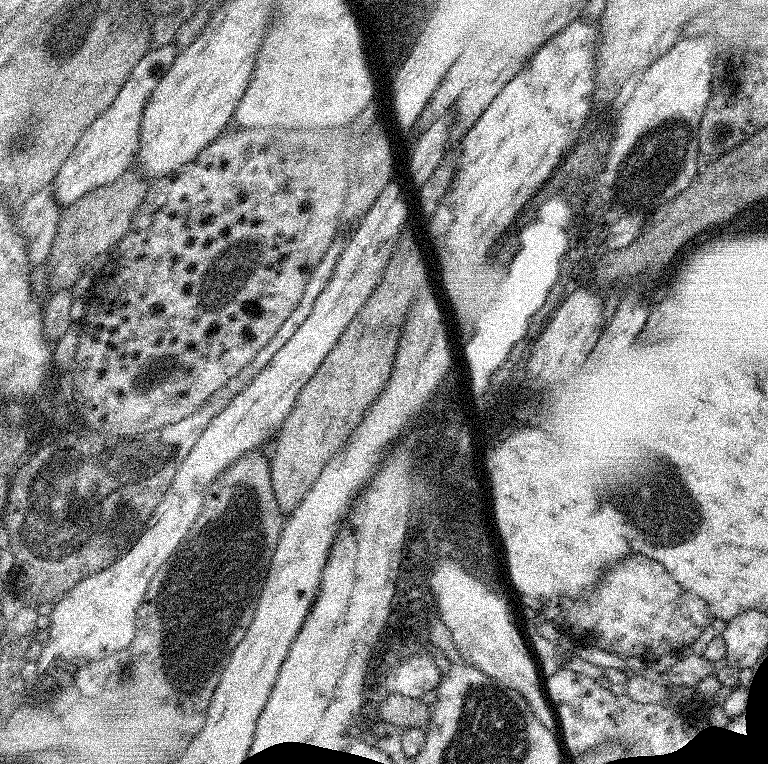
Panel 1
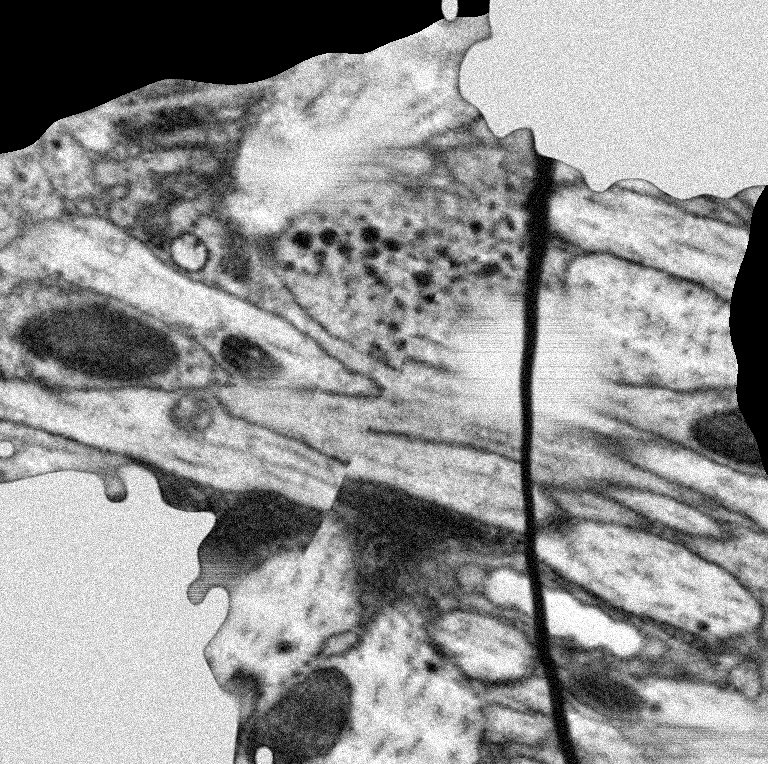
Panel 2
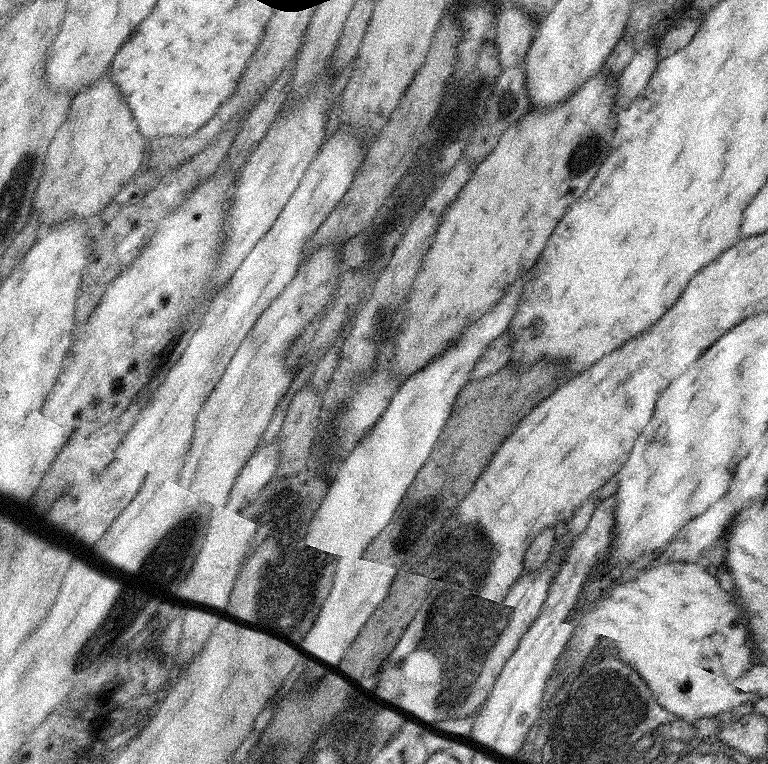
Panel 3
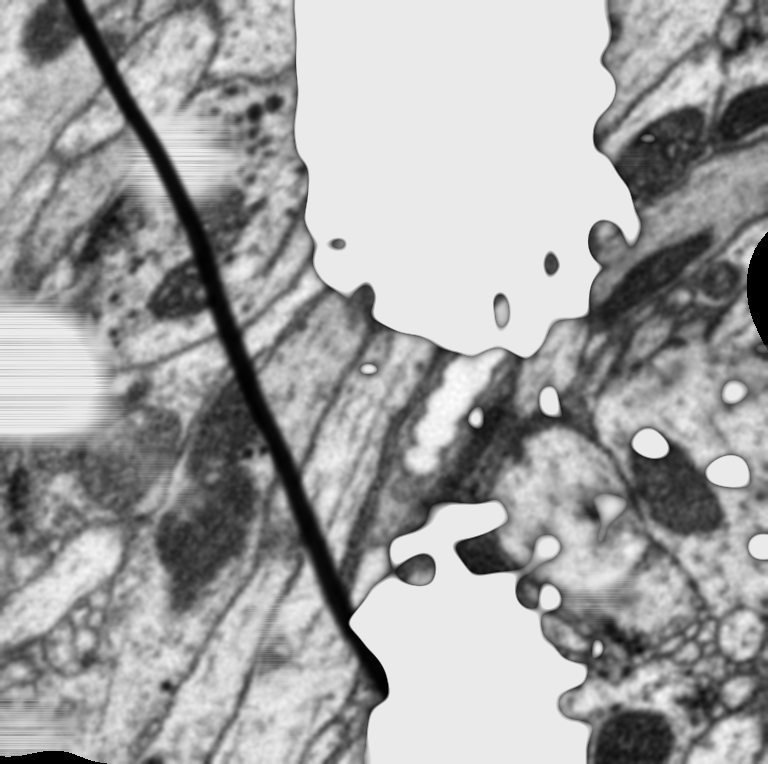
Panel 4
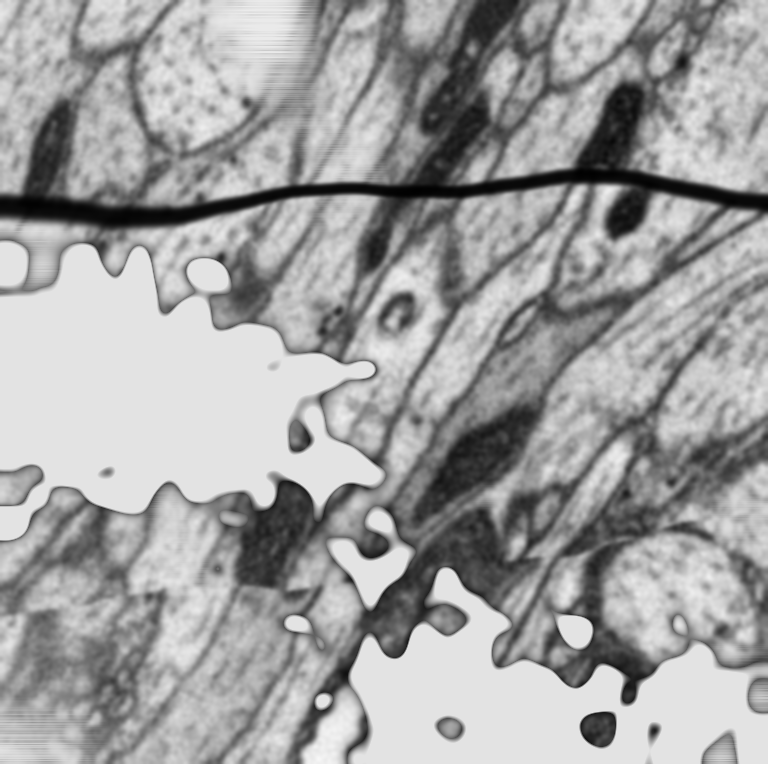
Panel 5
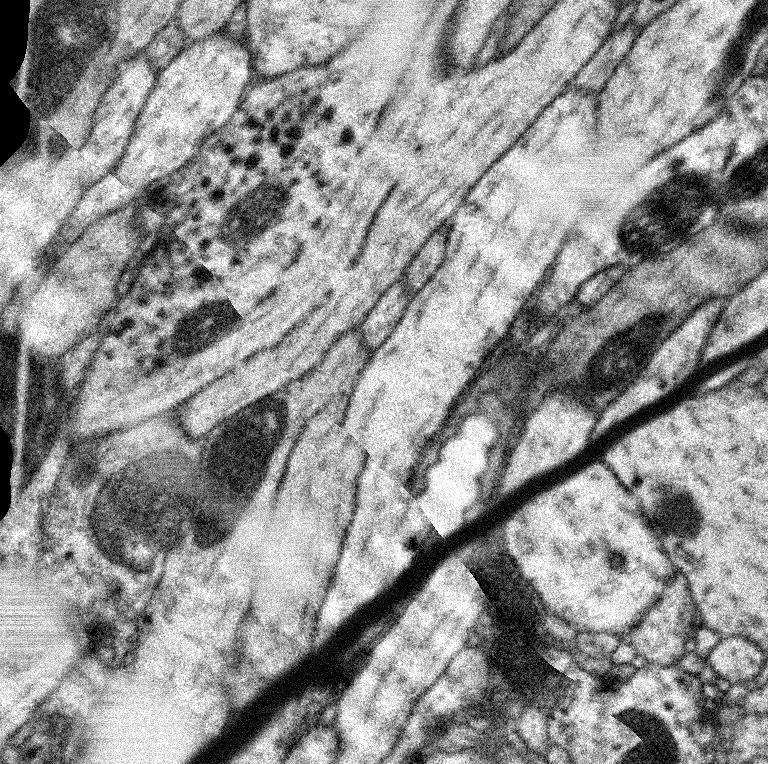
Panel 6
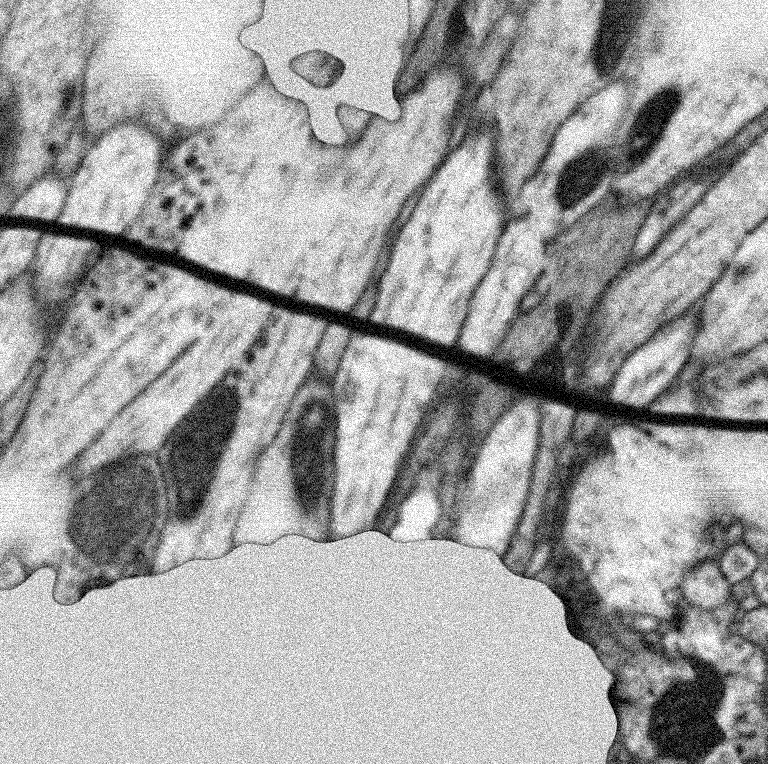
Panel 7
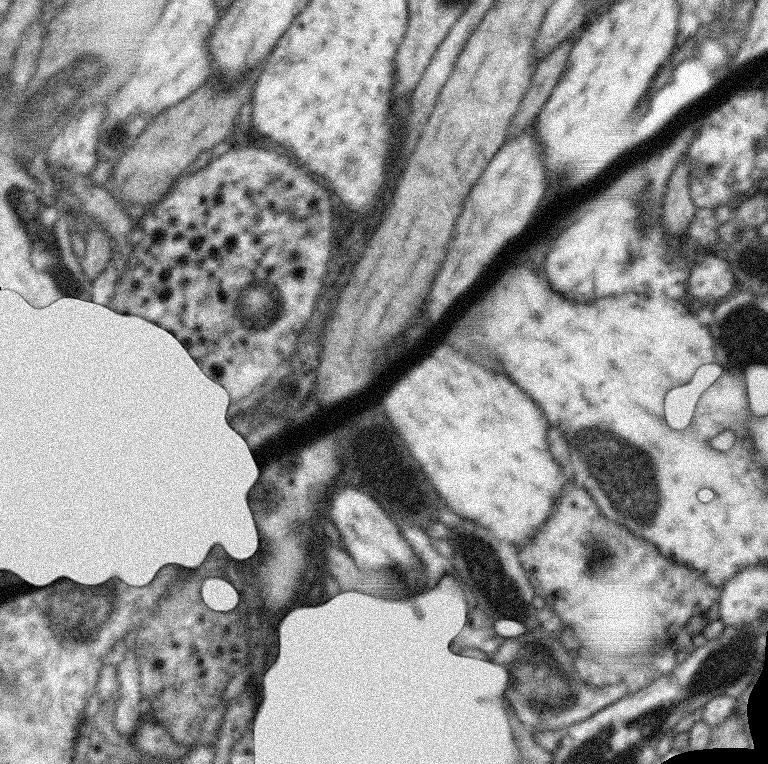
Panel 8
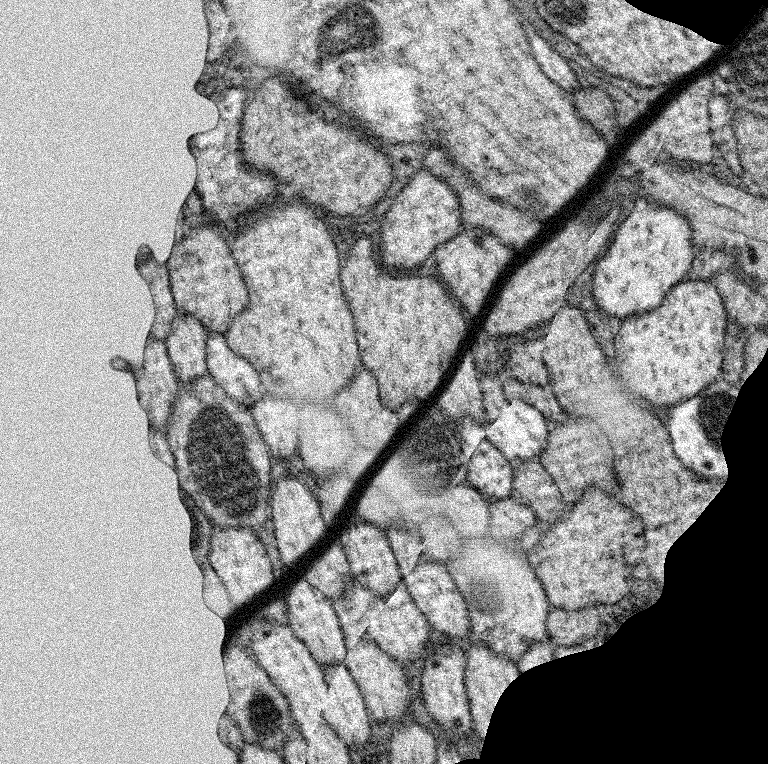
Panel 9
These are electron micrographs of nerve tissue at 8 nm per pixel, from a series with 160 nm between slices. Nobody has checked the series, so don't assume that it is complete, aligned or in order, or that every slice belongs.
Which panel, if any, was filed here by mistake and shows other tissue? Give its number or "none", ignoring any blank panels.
9

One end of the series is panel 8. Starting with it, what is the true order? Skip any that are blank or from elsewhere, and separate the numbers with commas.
8, 2, 1, 4, 6, 7, 5, 3

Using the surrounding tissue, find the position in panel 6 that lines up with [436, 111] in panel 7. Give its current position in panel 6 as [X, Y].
[503, 117]

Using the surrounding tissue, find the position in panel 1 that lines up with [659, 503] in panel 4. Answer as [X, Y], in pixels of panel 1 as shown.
[657, 526]

